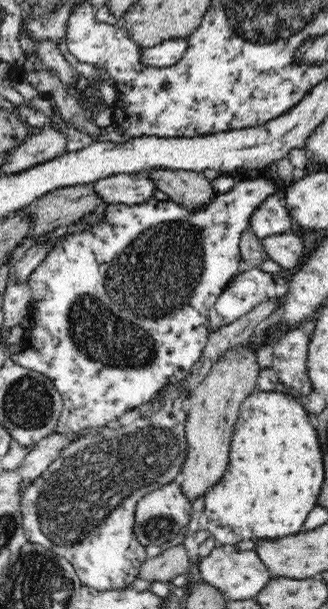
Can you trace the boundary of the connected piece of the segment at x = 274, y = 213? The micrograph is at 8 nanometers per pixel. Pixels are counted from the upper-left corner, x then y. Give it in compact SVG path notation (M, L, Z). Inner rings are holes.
M269 195L259 208L255 208L249 220L249 229L255 237L265 239L291 230L292 221L287 207L283 207L280 201L277 195Z

